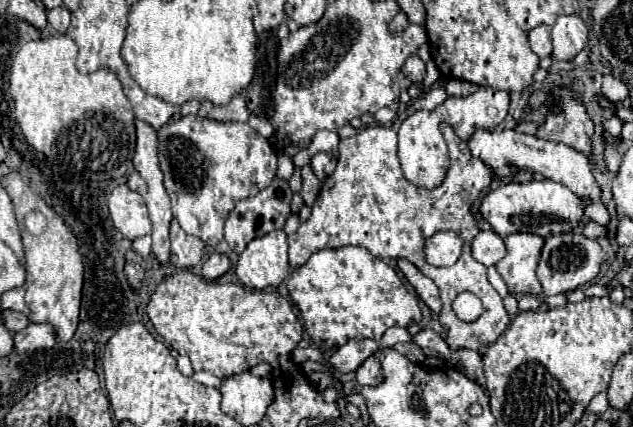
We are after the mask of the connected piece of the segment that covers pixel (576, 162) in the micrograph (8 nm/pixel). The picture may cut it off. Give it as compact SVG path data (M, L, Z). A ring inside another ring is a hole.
M503 128L503 130L475 130L473 136L469 138L469 150L475 158L483 160L489 168L493 168L495 176L501 182L511 182L513 176L521 170L531 170L537 174L543 174L545 178L553 182L565 184L569 190L573 190L579 198L591 198L591 206L585 208L585 214L589 220L607 226L609 224L609 212L601 202L601 190L589 170L589 160L585 154L577 152L575 148L561 144L561 142L549 142L541 140L537 136L521 134L513 128Z

